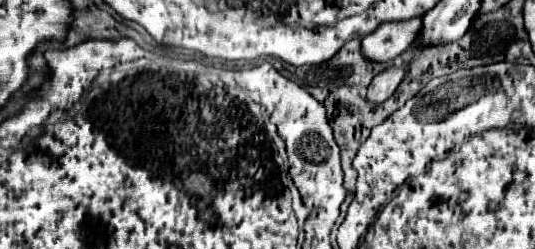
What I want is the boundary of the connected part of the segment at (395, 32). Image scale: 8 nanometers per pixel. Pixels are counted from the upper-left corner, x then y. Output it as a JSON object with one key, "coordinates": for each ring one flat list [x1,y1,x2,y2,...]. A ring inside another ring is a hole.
{"coordinates":[[414,17,414,21,398,21,398,25,380,25,374,33,362,39,362,53,372,61,394,61,412,47,418,29,422,29,422,17]]}

